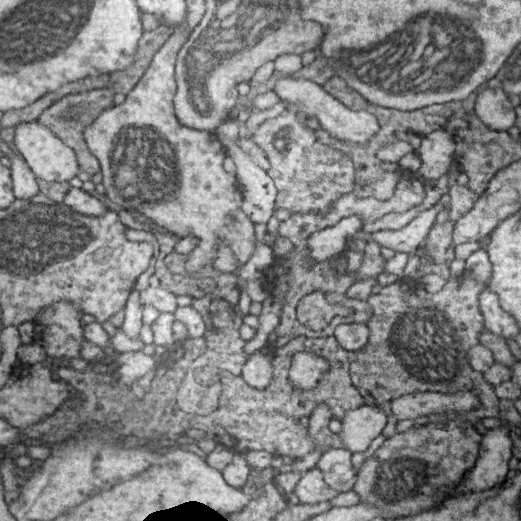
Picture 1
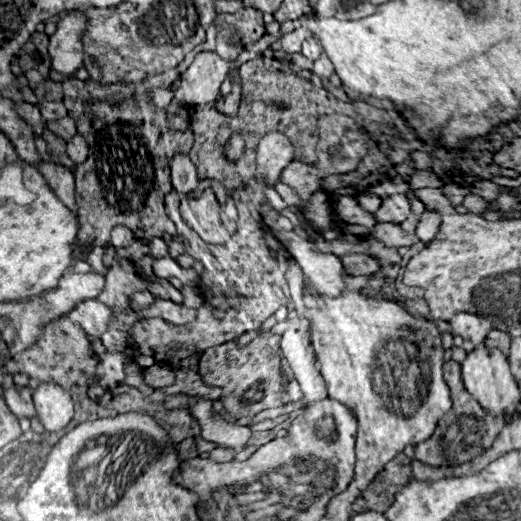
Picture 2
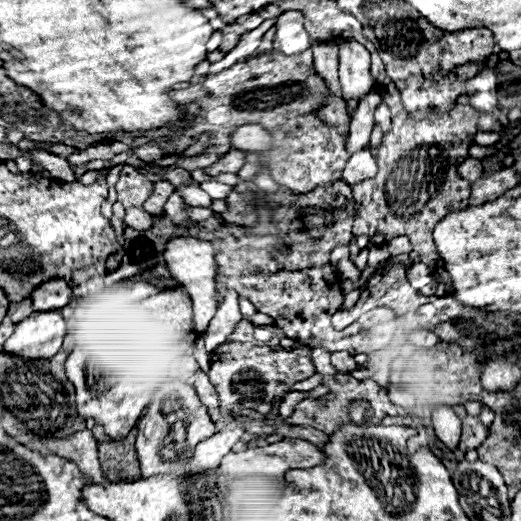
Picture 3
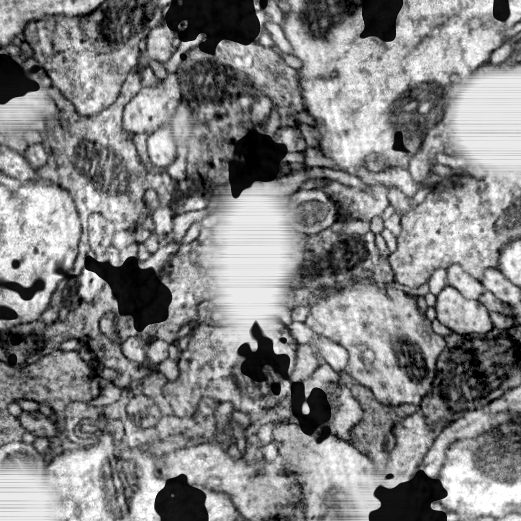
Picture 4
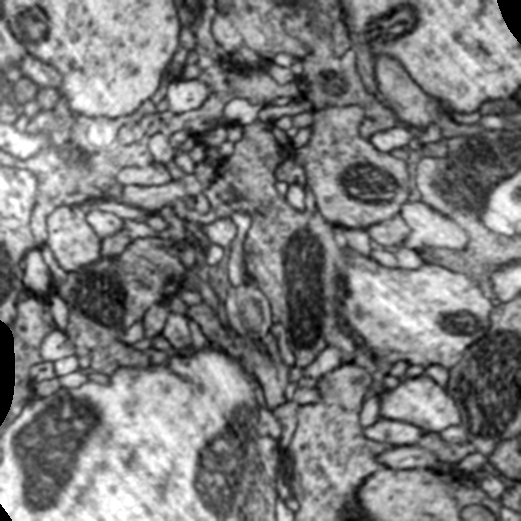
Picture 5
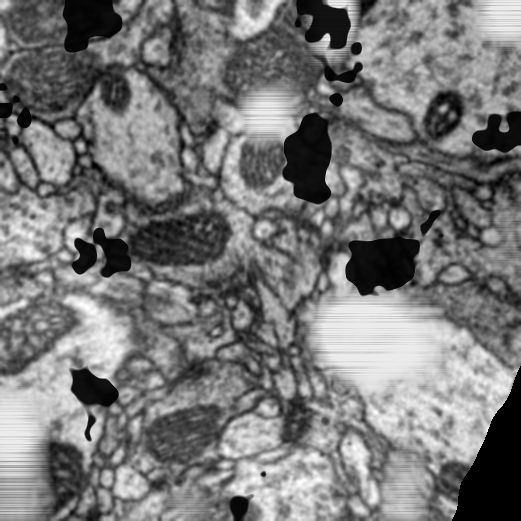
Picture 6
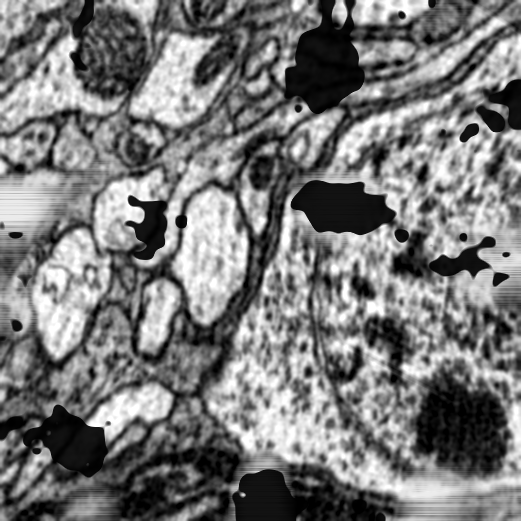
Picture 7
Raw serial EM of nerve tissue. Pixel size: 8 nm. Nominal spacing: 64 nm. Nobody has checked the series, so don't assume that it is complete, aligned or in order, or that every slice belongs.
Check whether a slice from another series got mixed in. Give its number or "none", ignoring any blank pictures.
7

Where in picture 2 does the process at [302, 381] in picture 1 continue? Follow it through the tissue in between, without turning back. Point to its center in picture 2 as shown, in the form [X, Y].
[235, 147]

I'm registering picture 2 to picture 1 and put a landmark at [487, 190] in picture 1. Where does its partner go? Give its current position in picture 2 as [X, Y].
[63, 317]

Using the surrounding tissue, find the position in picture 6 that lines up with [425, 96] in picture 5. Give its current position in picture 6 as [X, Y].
[359, 96]

